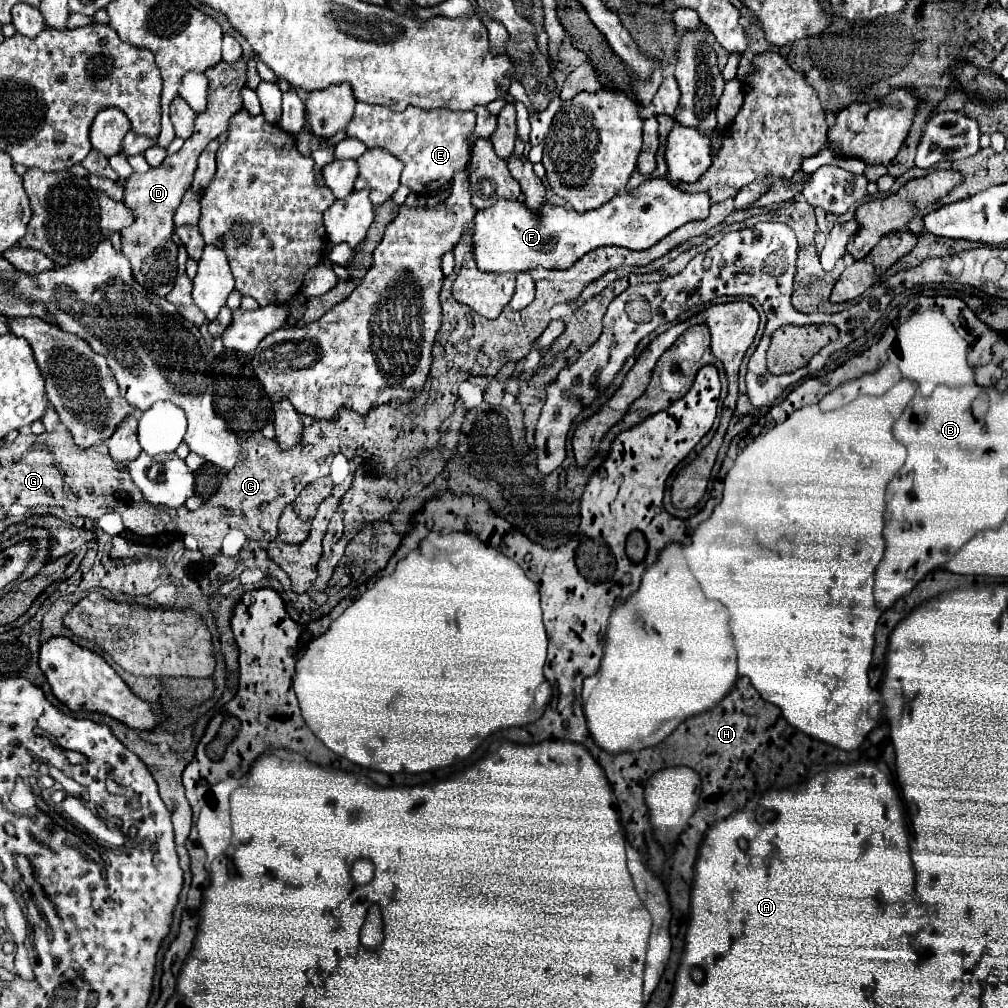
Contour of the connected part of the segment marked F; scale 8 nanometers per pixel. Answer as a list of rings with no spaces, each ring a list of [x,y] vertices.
[[[649,178],[631,192],[623,192],[605,206],[587,212],[567,210],[545,202],[541,210],[531,212],[525,202],[499,200],[487,210],[477,212],[473,226],[473,254],[483,272],[527,272],[533,268],[565,270],[583,254],[601,246],[621,246],[629,250],[647,250],[667,234],[691,220],[703,220],[709,214],[707,194],[687,194],[669,184],[667,178]]]

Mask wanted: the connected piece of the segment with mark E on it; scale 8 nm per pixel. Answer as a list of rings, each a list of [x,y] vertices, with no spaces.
[[[357,104],[351,128],[347,128],[347,138],[361,140],[367,148],[381,146],[399,158],[405,168],[401,174],[401,184],[411,192],[431,194],[439,188],[451,184],[455,172],[463,170],[469,162],[471,136],[475,132],[475,112],[473,110],[449,110],[449,108],[415,108],[409,106],[405,112],[393,112],[379,104]]]

